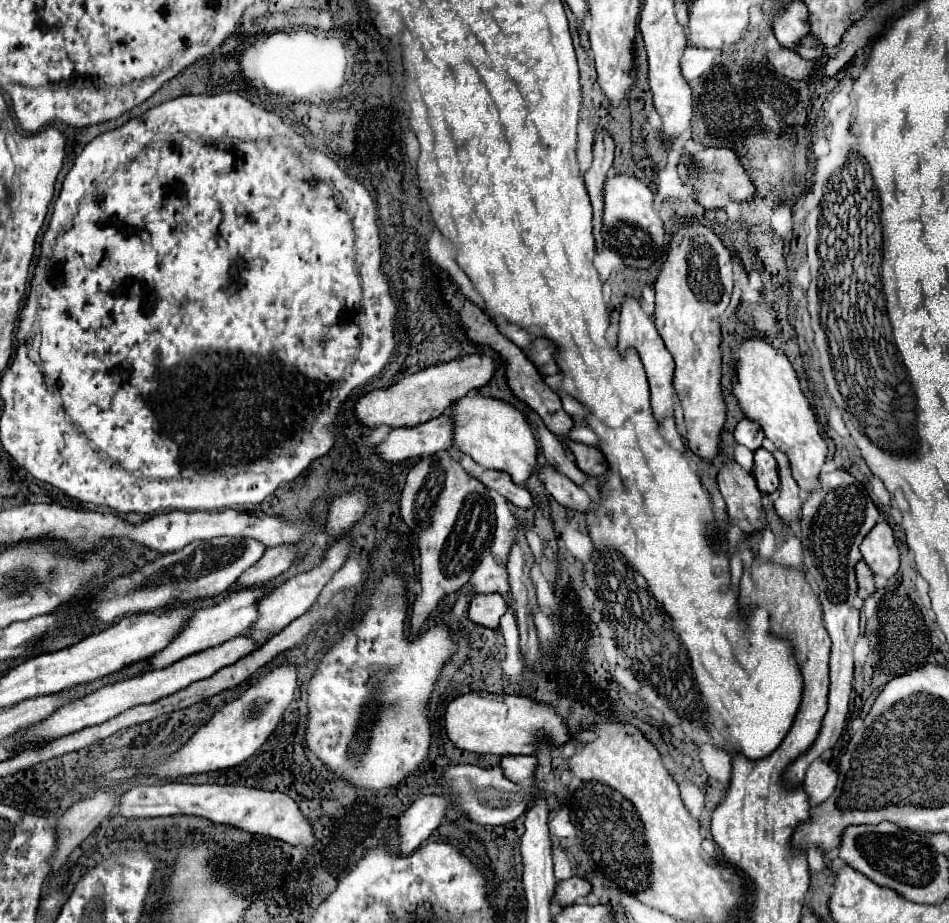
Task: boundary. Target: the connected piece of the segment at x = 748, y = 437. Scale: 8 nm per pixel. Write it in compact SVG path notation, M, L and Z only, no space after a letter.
M742 419L742 421L736 425L734 439L736 439L736 443L748 447L750 451L756 451L756 449L760 449L764 435L762 435L762 429L760 429L756 423L752 423L750 419Z

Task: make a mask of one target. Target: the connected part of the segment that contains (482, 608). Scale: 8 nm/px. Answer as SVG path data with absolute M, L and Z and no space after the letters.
M492 593L492 595L476 595L470 603L468 609L468 619L476 625L484 625L490 629L498 627L500 617L508 611L506 601L502 599L502 595Z

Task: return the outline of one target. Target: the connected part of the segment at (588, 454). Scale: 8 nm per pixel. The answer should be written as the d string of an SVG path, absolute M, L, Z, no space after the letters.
M566 441L566 447L574 455L578 469L584 471L586 475L596 477L596 475L602 475L606 471L606 459L596 447L584 445L578 441Z

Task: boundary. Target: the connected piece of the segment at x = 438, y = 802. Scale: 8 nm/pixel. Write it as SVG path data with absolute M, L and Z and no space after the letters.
M424 795L398 819L398 853L410 855L416 851L440 825L446 813L448 797Z

